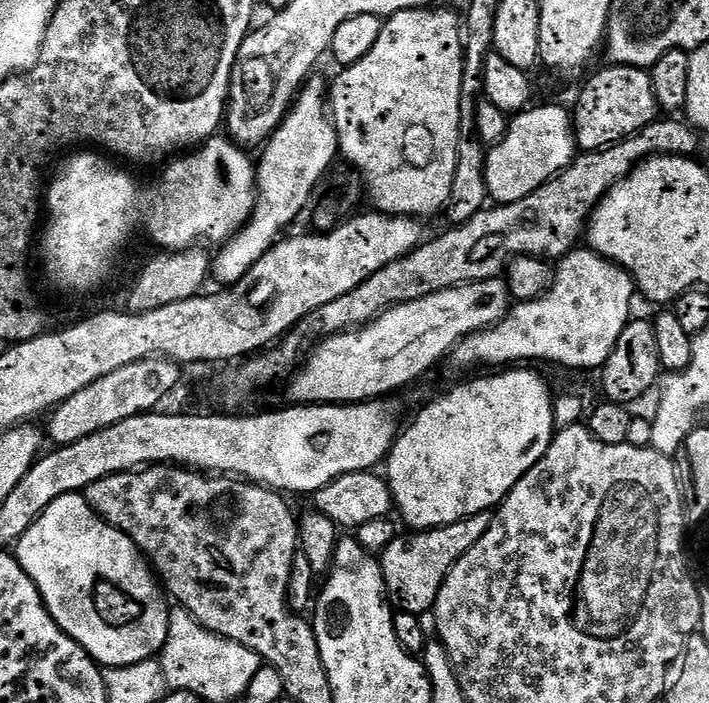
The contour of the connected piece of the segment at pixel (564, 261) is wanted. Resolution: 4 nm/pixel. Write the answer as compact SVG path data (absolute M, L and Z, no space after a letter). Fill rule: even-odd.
M577 246L573 248L572 251L567 252L566 255L560 257L552 274L552 284L549 285L540 296L534 297L532 300L522 300L513 303L511 307L509 307L507 314L505 314L497 324L491 324L488 328L483 328L477 332L471 332L469 336L463 336L463 338L452 347L452 351L448 353L446 357L447 363L452 363L456 368L480 367L480 370L487 369L484 367L489 364L489 366L492 367L489 369L496 370L501 366L520 366L525 362L532 362L528 360L545 360L548 364L561 364L564 368L593 368L593 370L599 370L603 368L606 358L610 358L610 350L614 350L614 342L618 342L618 334L622 334L622 330L628 325L629 319L633 315L632 299L637 299L637 296L638 289L636 281L632 279L632 276L627 270L619 268L613 260L608 260L605 256L600 256L587 246Z

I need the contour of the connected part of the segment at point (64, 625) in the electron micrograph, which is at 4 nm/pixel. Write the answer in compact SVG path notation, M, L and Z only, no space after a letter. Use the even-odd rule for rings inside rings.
M71 492L50 502L24 537L16 541L14 555L38 586L40 597L60 629L79 642L105 669L153 659L164 648L170 604L161 581L134 541L96 515L81 493Z

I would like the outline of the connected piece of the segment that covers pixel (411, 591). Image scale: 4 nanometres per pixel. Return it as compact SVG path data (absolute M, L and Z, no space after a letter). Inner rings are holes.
M491 511L479 512L441 528L416 530L408 534L412 536L400 534L390 541L379 553L378 559L388 591L388 602L393 609L418 617L423 617L424 612L431 613L436 606L438 590L442 590L442 582L446 582L458 558L462 558L462 554L466 554L466 550L470 550L482 534L486 534L492 518Z

